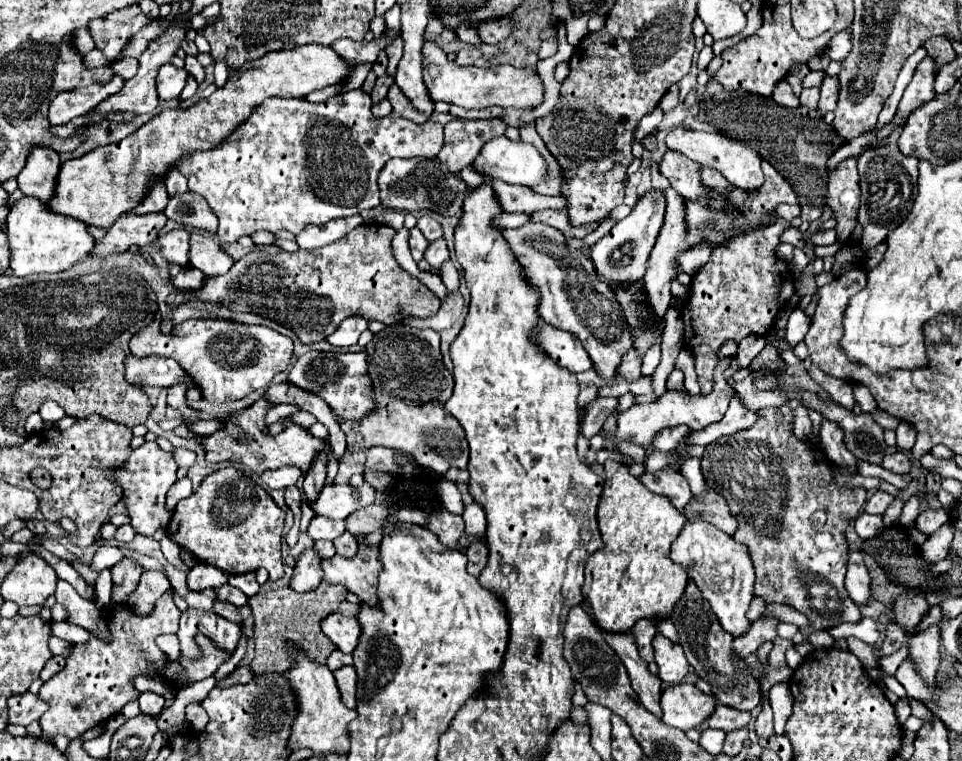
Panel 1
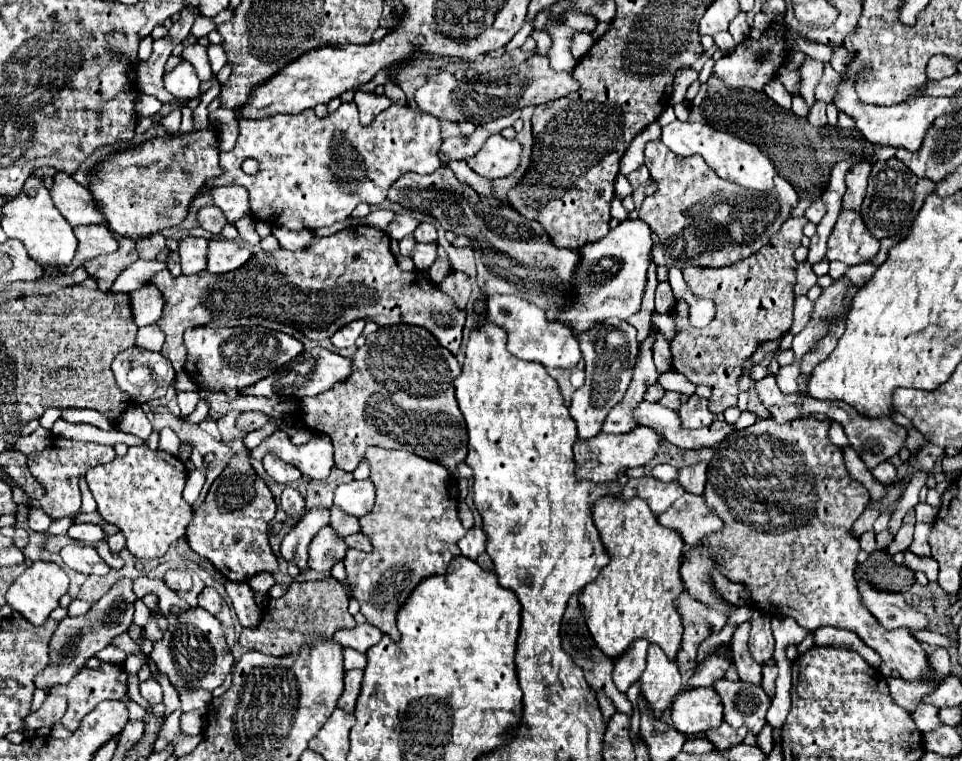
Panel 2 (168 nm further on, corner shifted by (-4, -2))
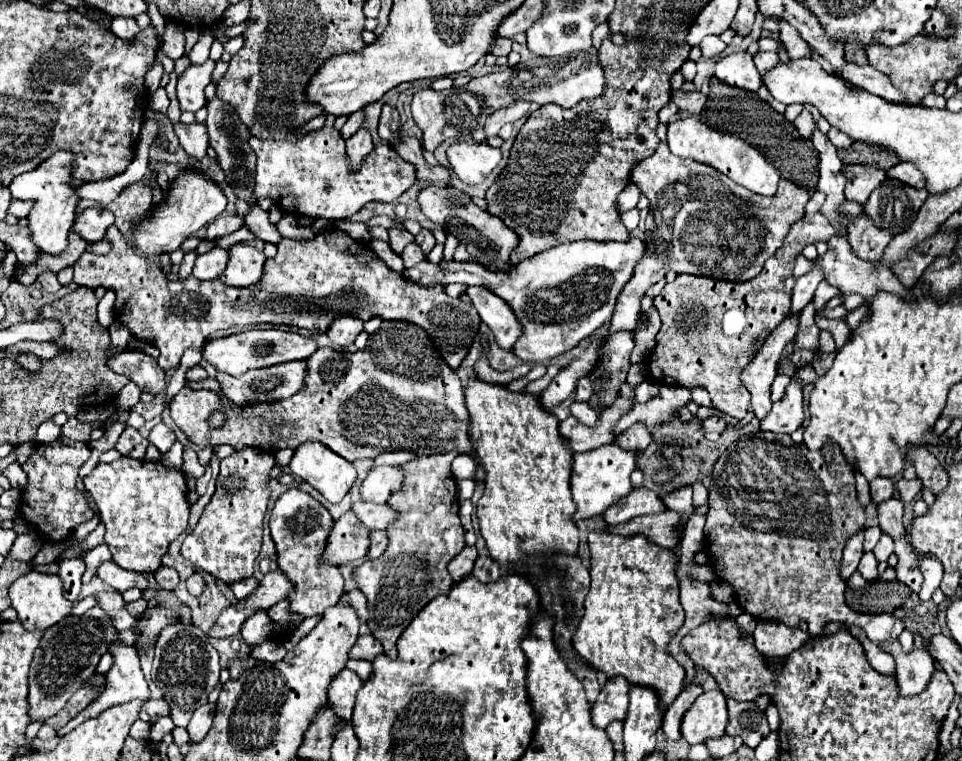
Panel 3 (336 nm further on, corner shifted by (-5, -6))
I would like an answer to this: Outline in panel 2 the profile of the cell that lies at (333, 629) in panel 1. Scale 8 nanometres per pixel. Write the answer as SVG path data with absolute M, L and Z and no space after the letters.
M361 623L361 625L355 625L353 629L339 629L333 639L341 647L351 647L355 651L365 653L369 647L373 647L375 643L379 643L381 637L383 637L383 633L375 625Z

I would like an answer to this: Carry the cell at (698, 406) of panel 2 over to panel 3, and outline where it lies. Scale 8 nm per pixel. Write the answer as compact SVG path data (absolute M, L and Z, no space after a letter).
M708 417L708 419L702 421L702 429L704 429L704 433L710 433L710 431L724 433L726 427L728 427L728 423L726 423L724 419L720 419L720 417Z

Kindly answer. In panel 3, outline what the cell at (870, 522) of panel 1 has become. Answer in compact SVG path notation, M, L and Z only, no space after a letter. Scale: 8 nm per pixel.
M864 553L862 559L860 559L860 565L858 565L858 573L868 581L876 581L878 579L878 561L874 559L874 553Z

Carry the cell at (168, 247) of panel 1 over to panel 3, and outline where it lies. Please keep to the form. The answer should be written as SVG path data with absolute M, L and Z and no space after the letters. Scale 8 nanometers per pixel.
M212 249L196 259L192 275L196 279L216 279L226 269L226 261L228 261L228 251Z

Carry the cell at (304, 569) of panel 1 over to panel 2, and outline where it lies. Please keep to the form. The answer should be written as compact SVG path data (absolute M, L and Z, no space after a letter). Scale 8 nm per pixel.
M325 525L309 545L309 569L327 573L335 565L335 559L341 559L345 551L345 541L339 535L335 535L335 531L329 525Z

